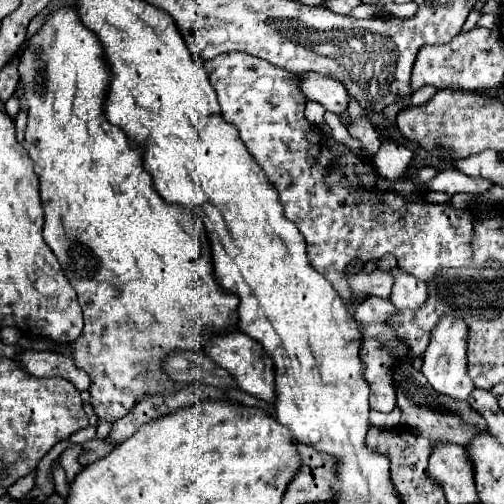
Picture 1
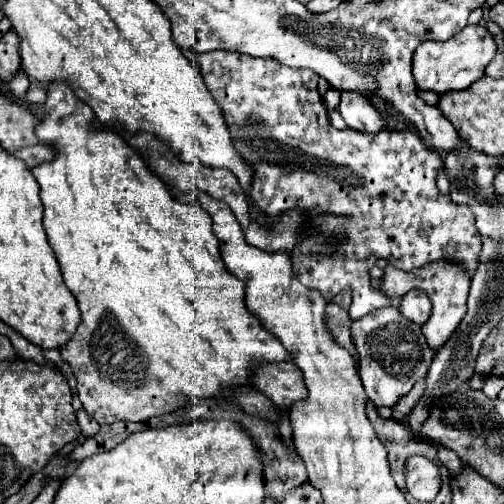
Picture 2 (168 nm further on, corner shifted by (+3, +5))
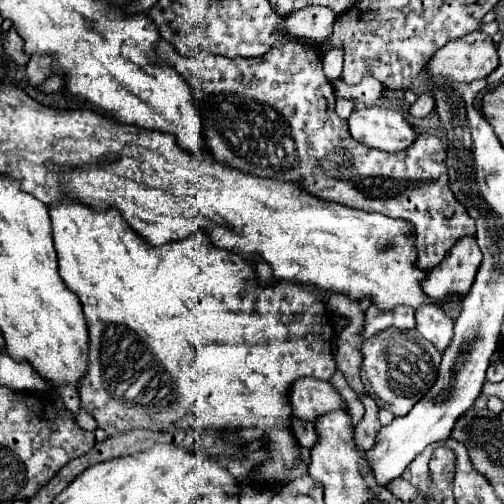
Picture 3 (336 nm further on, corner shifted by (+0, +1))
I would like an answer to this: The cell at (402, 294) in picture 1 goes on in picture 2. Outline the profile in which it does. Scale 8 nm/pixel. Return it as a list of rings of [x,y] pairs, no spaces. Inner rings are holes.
[[[409,290],[403,298],[401,298],[401,304],[399,304],[399,312],[415,322],[415,324],[423,324],[427,320],[427,316],[431,314],[431,302],[427,298],[427,294],[423,290]]]

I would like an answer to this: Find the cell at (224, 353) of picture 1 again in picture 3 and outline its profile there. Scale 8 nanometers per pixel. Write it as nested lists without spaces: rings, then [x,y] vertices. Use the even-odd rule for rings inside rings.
[[[300,378],[292,384],[290,406],[296,418],[314,422],[318,416],[324,416],[334,410],[346,410],[348,404],[340,392],[324,380]]]

